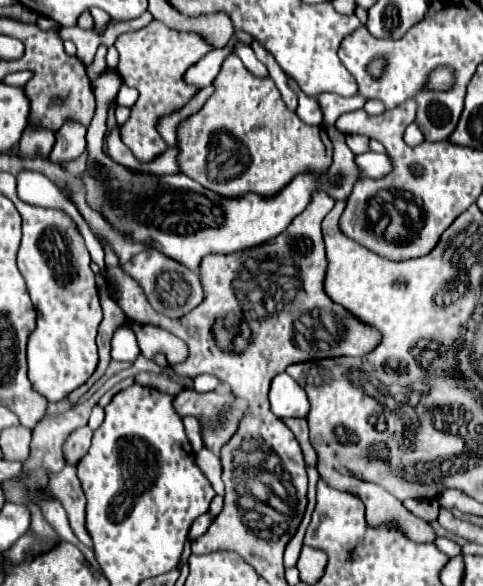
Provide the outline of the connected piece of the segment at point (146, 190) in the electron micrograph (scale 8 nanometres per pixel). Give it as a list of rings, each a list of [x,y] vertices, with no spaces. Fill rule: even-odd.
[[[106,69],[94,83],[96,97],[96,113],[88,125],[86,141],[88,141],[88,169],[84,173],[86,183],[86,199],[92,209],[100,211],[118,231],[128,233],[132,239],[148,243],[162,251],[164,255],[180,261],[192,271],[198,271],[202,257],[208,253],[234,253],[258,247],[278,233],[282,233],[296,215],[306,209],[312,193],[326,191],[334,201],[346,201],[354,189],[354,183],[362,177],[358,173],[358,165],[354,165],[354,153],[348,149],[344,141],[344,133],[340,133],[334,125],[326,127],[326,133],[332,141],[334,155],[332,165],[320,173],[300,173],[286,185],[286,189],[278,191],[276,197],[264,197],[258,193],[246,193],[240,197],[222,197],[186,175],[134,175],[126,167],[114,163],[108,155],[102,153],[102,137],[106,133],[106,117],[108,109],[120,89],[122,81],[112,71]]]

